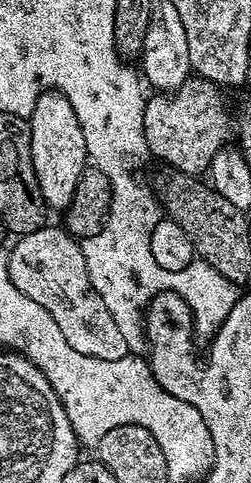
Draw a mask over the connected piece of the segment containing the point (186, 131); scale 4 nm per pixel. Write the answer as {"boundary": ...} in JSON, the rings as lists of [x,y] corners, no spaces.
{"boundary":[[[189,76],[189,78],[177,89],[168,93],[160,92],[155,96],[156,98],[149,97],[144,103],[144,145],[147,153],[152,153],[154,157],[161,158],[165,167],[173,170],[180,170],[183,174],[190,174],[193,176],[203,175],[203,170],[211,164],[212,161],[217,161],[218,155],[224,150],[228,141],[228,114],[224,111],[224,98],[222,95],[221,87],[217,86],[214,82],[207,82],[205,78],[199,76]]]}

